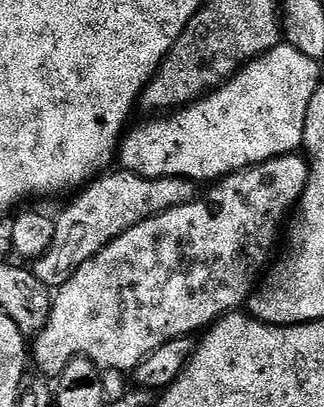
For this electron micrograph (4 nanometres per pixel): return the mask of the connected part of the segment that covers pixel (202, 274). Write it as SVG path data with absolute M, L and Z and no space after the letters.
M303 155L277 156L274 160L264 160L261 164L256 164L252 168L243 168L240 172L233 172L231 176L225 176L215 181L211 185L212 208L206 201L193 198L187 204L174 206L170 210L166 210L157 216L151 216L146 222L134 226L126 234L122 234L111 244L107 244L97 256L81 264L63 284L59 285L58 291L52 298L52 309L48 315L46 326L42 329L40 335L35 337L33 344L36 345L33 348L31 345L31 359L32 356L36 359L36 364L42 371L57 372L57 374L63 373L68 364L76 357L84 357L100 370L101 368L113 368L116 372L128 372L131 368L133 370L139 369L151 352L158 350L158 346L166 346L166 342L171 340L199 333L201 330L215 324L221 316L243 309L247 305L249 296L254 291L254 282L259 281L262 273L269 267L270 261L277 251L276 239L279 236L281 239L282 229L285 227L290 213L299 205L300 196L304 192L307 181L308 163Z

